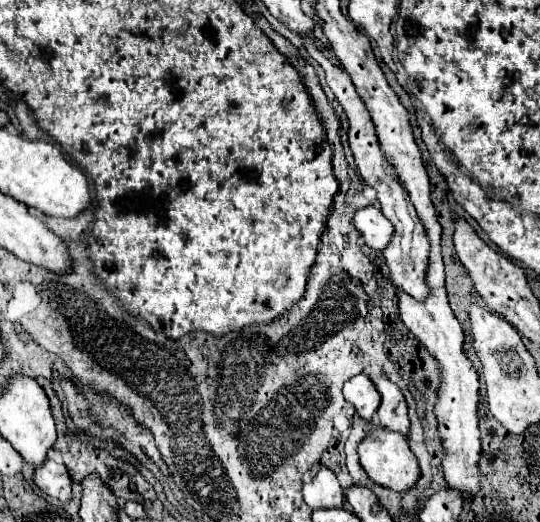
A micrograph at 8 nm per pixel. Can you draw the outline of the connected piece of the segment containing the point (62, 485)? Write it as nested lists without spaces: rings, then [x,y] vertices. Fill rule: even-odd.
[[[46,459],[40,467],[34,469],[34,483],[50,497],[68,501],[72,497],[72,481],[62,463]]]

